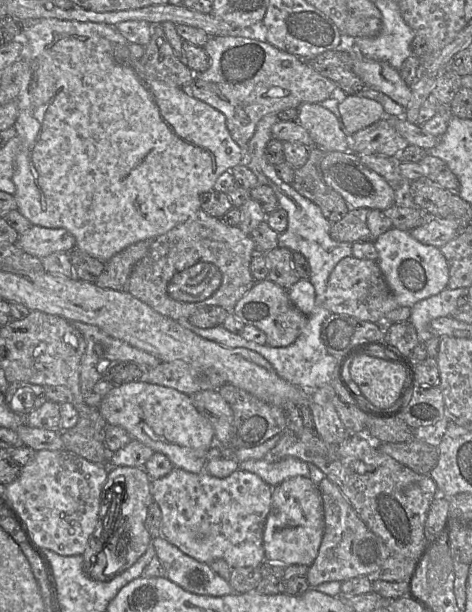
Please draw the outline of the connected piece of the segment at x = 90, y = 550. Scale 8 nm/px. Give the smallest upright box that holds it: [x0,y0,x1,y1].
[82,468,154,581]

